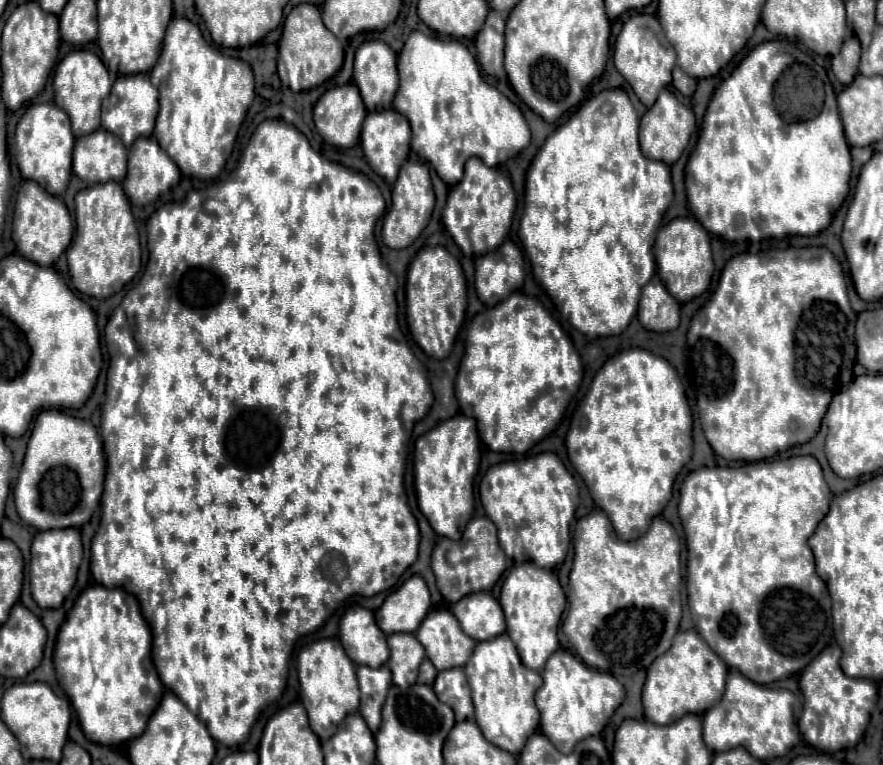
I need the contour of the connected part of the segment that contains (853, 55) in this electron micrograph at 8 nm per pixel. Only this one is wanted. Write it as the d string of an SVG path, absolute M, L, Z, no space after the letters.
M847 37L843 41L843 47L841 47L841 53L837 55L835 59L835 65L833 65L833 73L837 77L839 83L843 85L849 85L857 73L857 65L859 65L859 55L861 55L861 45L859 45L859 39L855 37Z

